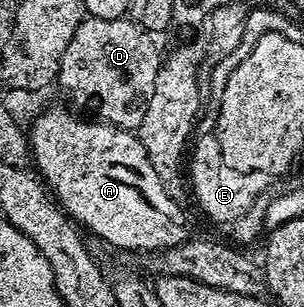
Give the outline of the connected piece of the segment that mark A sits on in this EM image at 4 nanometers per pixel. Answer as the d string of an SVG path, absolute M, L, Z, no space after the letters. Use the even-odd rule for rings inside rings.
M51 108L41 113L35 125L29 128L31 160L59 207L76 225L84 229L87 227L105 243L124 248L127 252L158 253L188 239L187 216L179 209L176 197L167 192L165 186L161 186L161 178L157 178L153 162L149 162L149 154L145 154L145 146L139 141L138 135L126 128L117 128L114 124L96 122L94 119L78 120L74 116L76 113L71 112L63 108Z

